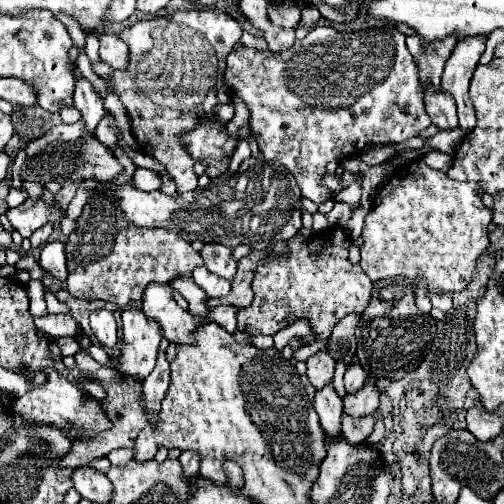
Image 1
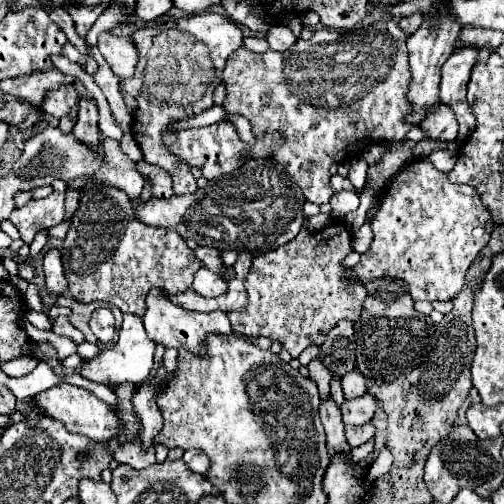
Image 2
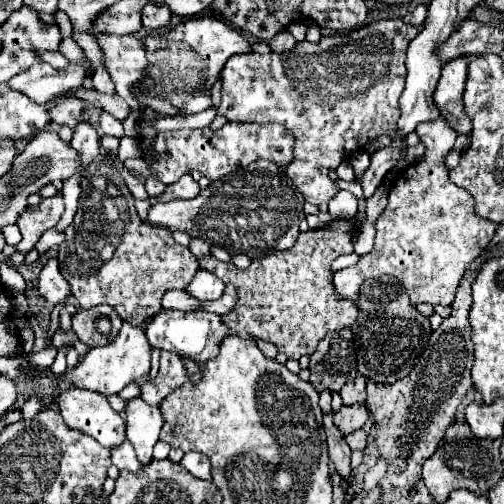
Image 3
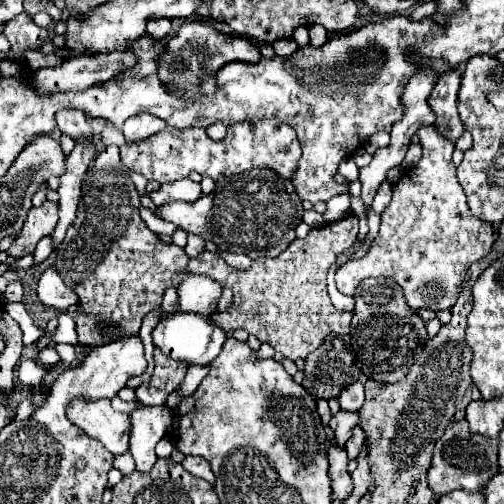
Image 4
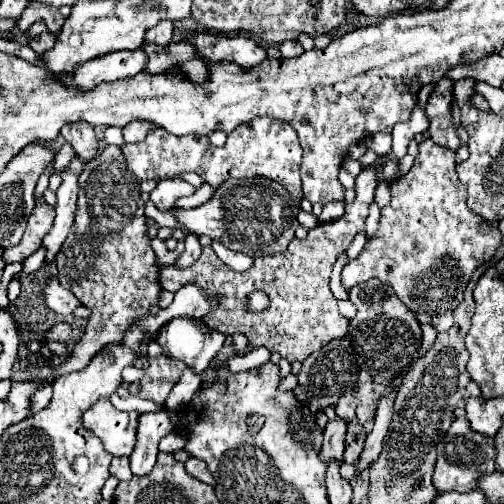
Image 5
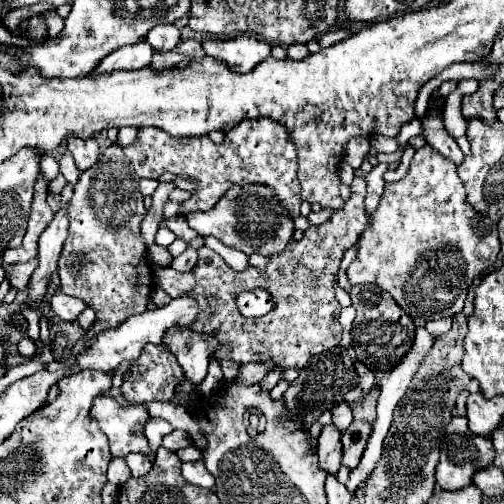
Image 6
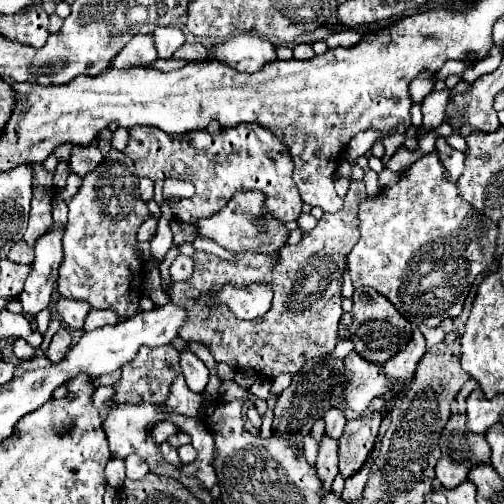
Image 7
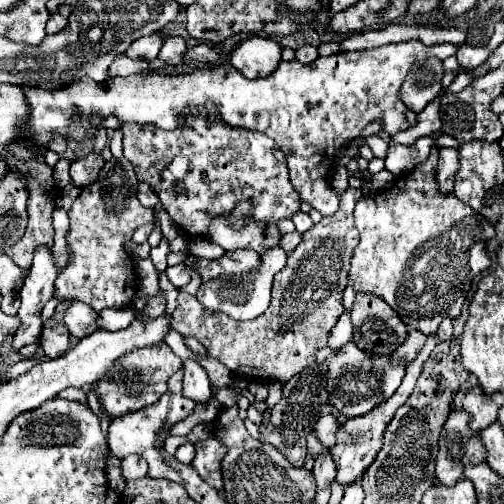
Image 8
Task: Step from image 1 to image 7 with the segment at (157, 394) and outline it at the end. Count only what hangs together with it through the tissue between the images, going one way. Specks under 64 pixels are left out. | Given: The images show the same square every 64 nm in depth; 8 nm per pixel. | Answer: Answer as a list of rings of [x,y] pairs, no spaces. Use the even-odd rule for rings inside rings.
[[[164,420],[164,422],[158,422],[158,424],[156,424],[156,444],[160,446],[170,434],[178,431],[181,431],[179,427],[170,424],[170,422],[166,422],[166,420]],[[136,454],[129,455],[124,462],[126,462],[126,476],[132,478],[132,480],[140,480],[150,472],[148,464],[139,460],[139,456],[136,456]]]

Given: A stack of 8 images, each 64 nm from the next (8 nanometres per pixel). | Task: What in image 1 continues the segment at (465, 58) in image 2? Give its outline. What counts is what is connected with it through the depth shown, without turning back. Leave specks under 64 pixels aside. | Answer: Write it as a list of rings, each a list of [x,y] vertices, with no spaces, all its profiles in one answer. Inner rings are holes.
[[[468,36],[462,38],[452,56],[446,60],[444,74],[442,74],[442,86],[446,92],[450,92],[456,100],[458,106],[458,118],[460,118],[460,128],[464,132],[470,132],[476,126],[476,116],[474,116],[474,106],[468,96],[468,86],[472,80],[472,72],[478,64],[478,58],[486,50],[486,38],[488,36]]]

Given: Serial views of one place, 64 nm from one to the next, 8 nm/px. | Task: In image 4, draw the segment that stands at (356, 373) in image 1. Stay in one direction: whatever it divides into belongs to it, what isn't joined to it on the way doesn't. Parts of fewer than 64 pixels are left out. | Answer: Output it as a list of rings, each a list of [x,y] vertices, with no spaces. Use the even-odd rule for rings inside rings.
[[[354,382],[352,386],[344,388],[344,392],[340,392],[340,396],[338,396],[338,402],[340,402],[342,410],[348,410],[348,412],[360,410],[362,404],[364,404],[364,386],[362,386],[362,382]]]

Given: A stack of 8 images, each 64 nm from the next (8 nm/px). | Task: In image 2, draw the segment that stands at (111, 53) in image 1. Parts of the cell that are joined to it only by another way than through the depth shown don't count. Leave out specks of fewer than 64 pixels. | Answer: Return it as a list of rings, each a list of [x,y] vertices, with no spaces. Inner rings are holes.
[[[102,32],[98,36],[98,50],[119,78],[130,78],[134,74],[138,56],[134,44],[126,36],[112,36],[110,32]]]

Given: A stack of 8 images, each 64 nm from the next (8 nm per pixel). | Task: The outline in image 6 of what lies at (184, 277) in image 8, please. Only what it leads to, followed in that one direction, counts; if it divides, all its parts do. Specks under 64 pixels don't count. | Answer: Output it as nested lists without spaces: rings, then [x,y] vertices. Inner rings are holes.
[[[188,246],[180,256],[176,256],[176,258],[174,258],[172,268],[174,268],[174,270],[178,270],[178,272],[188,272],[188,270],[192,270],[192,268],[194,268],[196,260],[198,260],[198,250],[196,250],[196,248],[192,248],[192,246]]]

